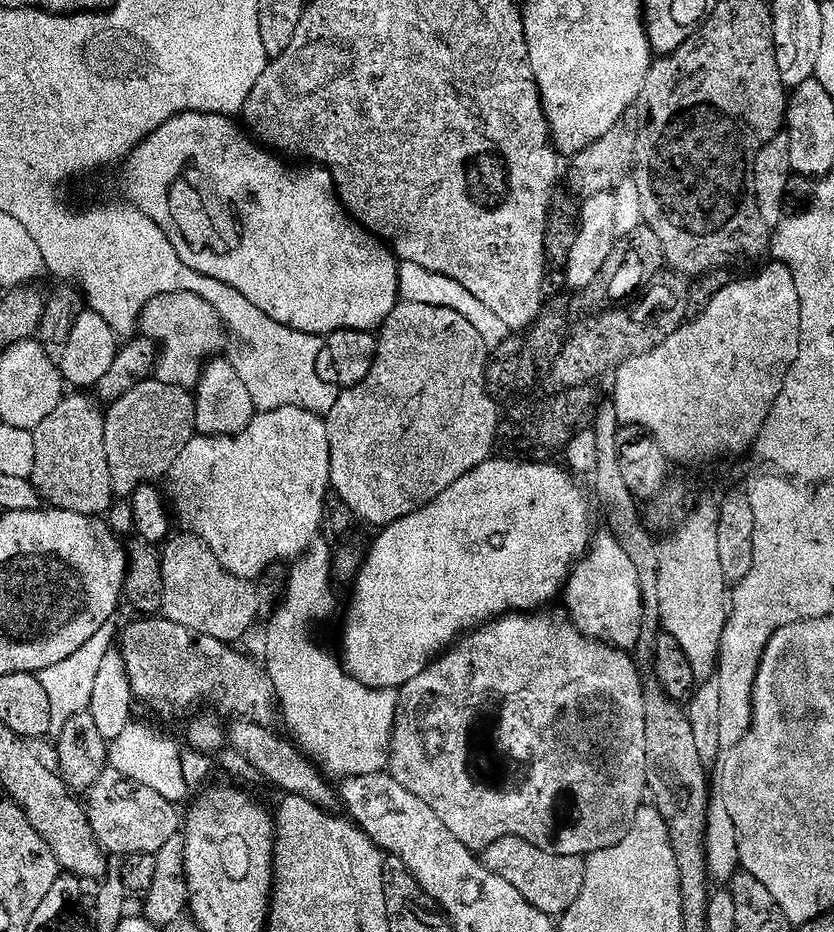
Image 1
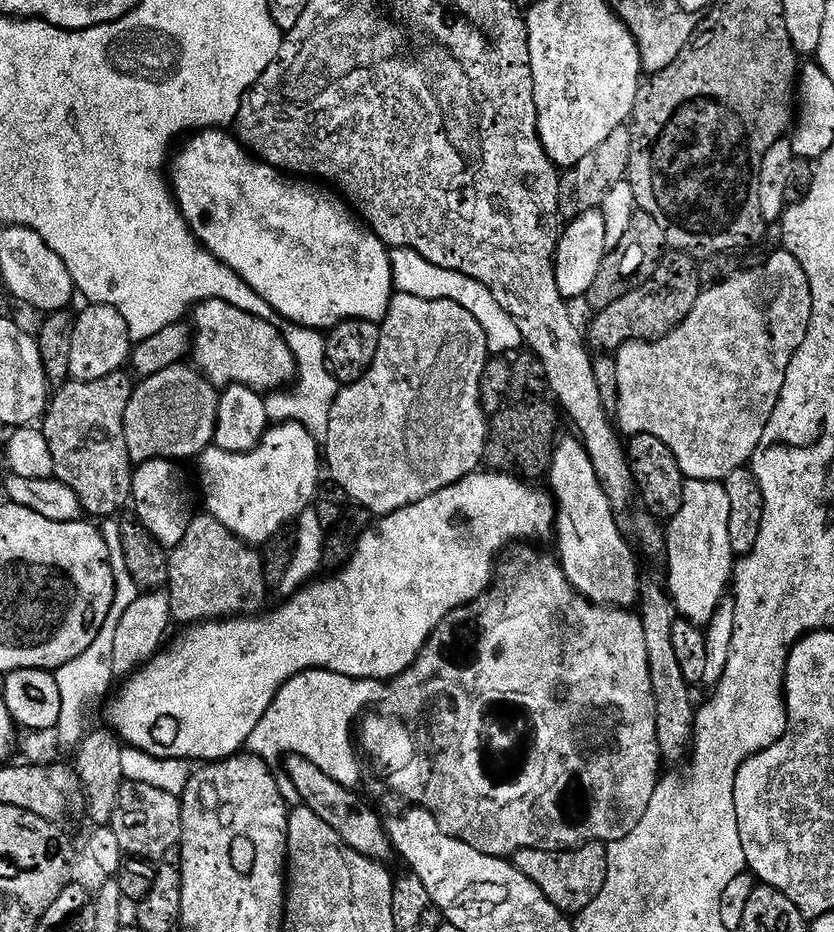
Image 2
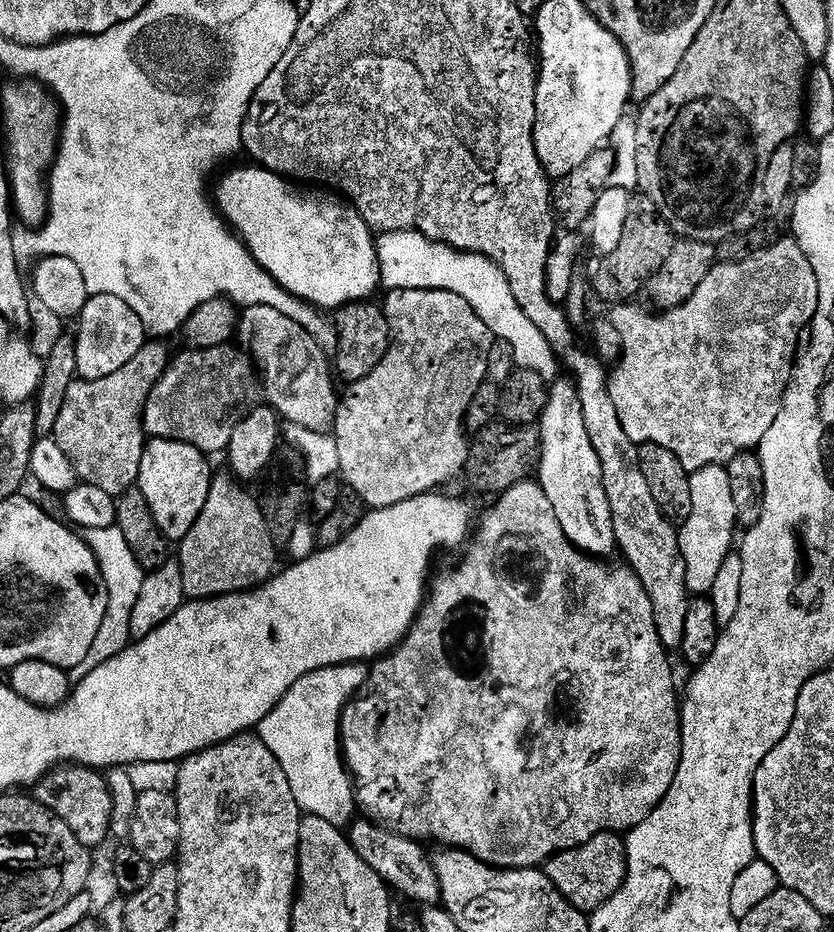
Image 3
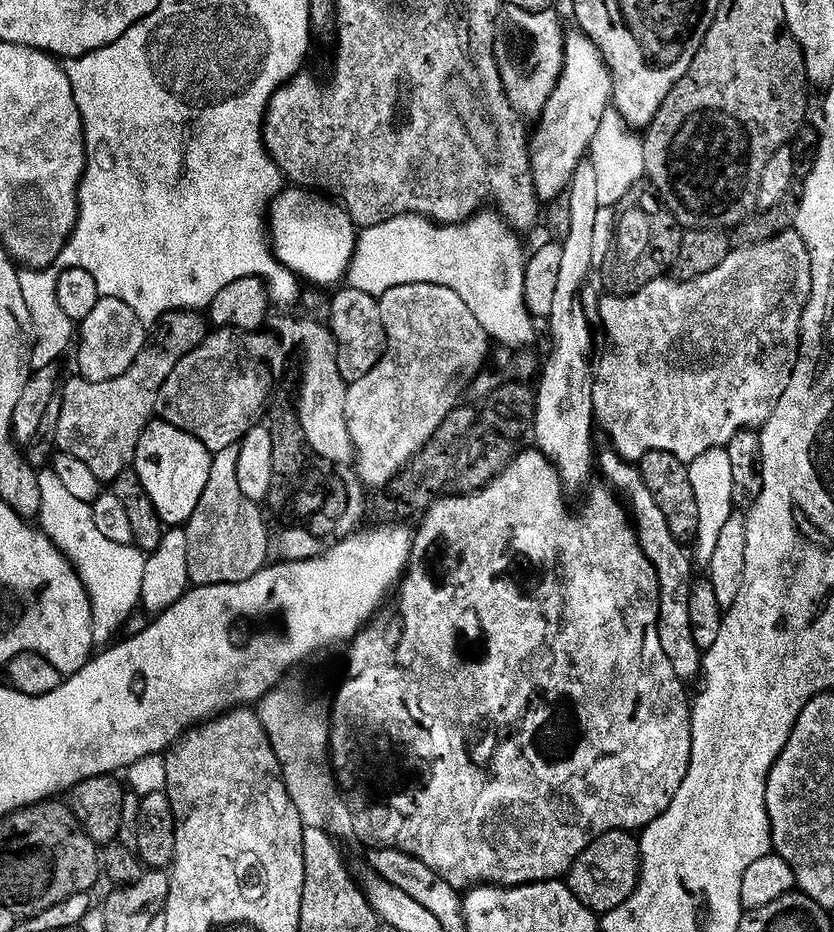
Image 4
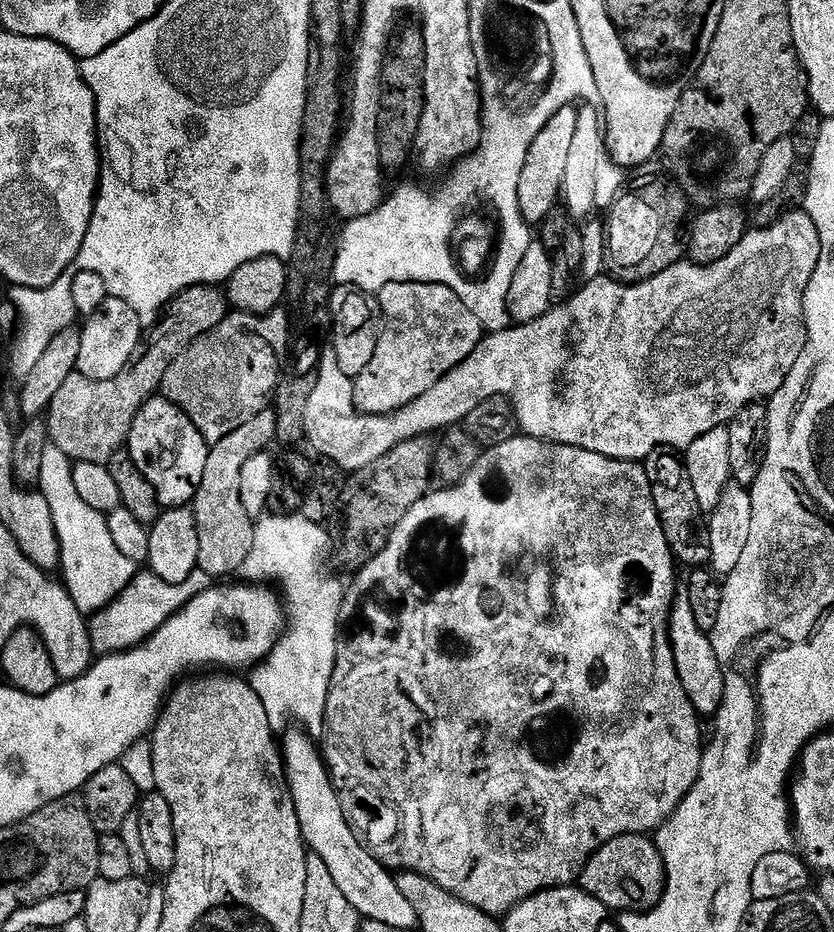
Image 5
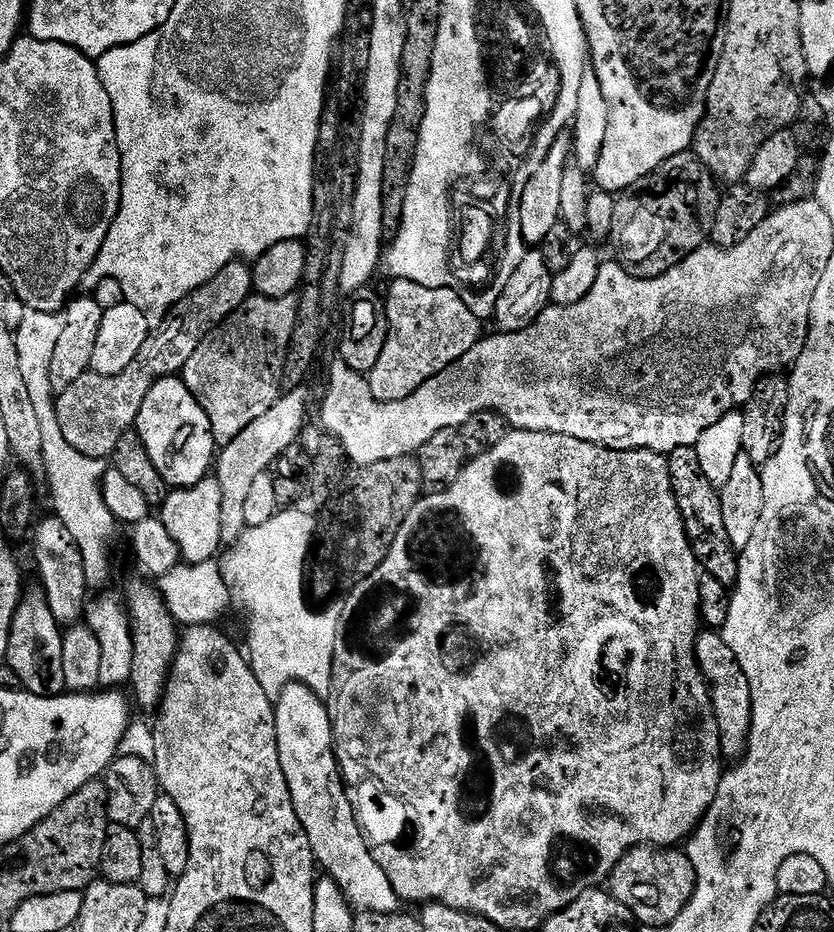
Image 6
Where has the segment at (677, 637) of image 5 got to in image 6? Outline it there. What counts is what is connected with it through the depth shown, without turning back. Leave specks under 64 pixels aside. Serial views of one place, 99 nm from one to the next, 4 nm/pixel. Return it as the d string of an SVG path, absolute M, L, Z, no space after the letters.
M704 630L696 637L696 665L704 675L712 693L712 709L718 724L720 735L720 751L732 762L743 757L748 746L748 731L752 725L752 695L750 684L746 682L746 674L742 674L742 666L738 658L734 658L734 650L726 646L723 635L716 630Z

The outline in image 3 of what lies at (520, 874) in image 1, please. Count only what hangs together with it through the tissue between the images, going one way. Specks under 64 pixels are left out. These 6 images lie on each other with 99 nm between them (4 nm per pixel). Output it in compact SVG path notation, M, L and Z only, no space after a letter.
M600 832L590 842L552 856L542 871L554 882L554 886L579 912L591 914L606 901L618 894L628 873L625 841L614 832Z

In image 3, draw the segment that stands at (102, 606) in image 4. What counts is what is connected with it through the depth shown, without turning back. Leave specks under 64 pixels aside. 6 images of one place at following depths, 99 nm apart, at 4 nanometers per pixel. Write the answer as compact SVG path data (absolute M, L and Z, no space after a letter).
M120 528L85 531L83 538L90 546L90 550L94 550L94 558L102 570L102 578L108 591L108 605L106 618L102 618L102 627L98 630L98 638L94 638L94 646L90 646L90 654L86 654L86 658L82 658L82 662L71 669L71 679L76 682L83 676L90 675L98 666L102 666L102 662L110 662L110 658L122 654L122 650L126 650L129 644L133 643L130 618L134 616L134 605L138 603L138 594L142 594L142 582L146 575L144 567L134 558L130 550L130 542L122 538Z

